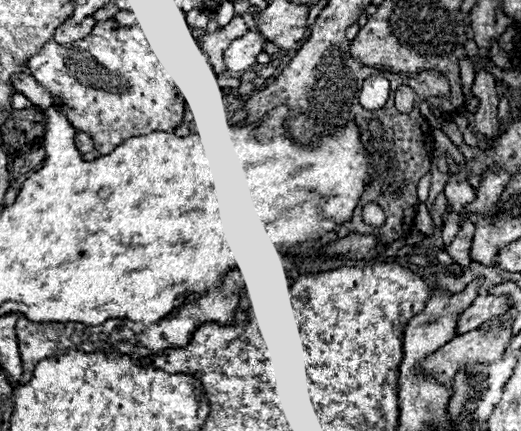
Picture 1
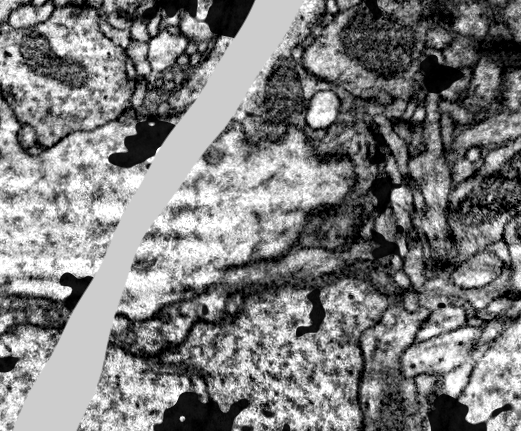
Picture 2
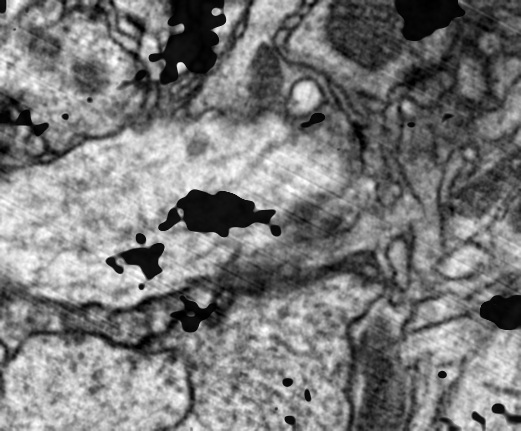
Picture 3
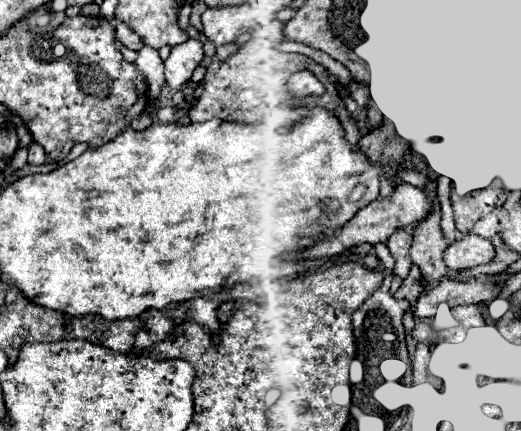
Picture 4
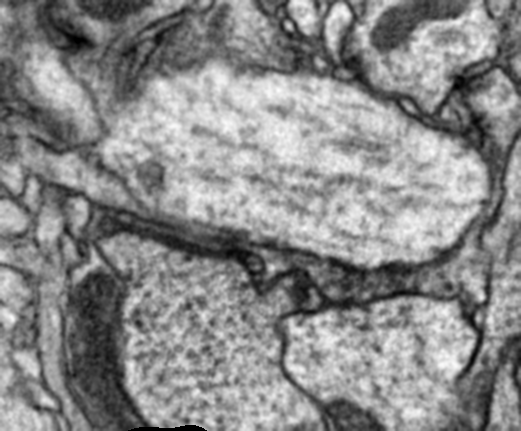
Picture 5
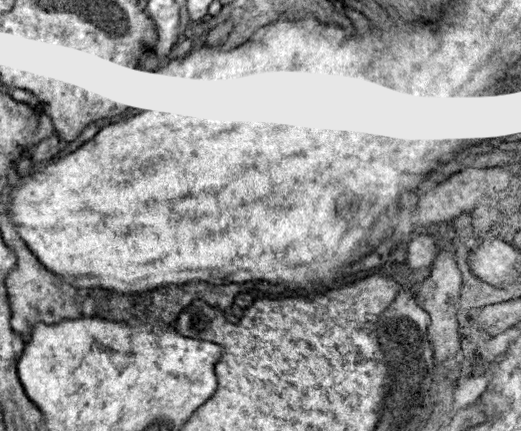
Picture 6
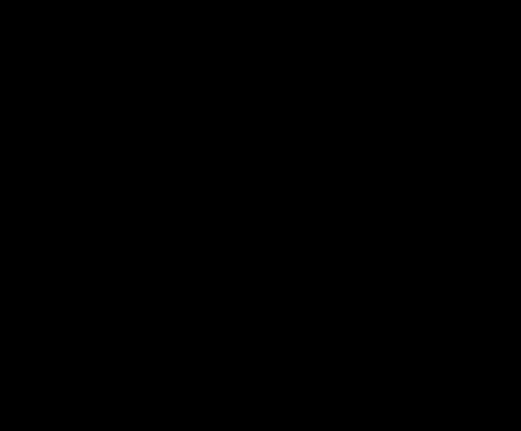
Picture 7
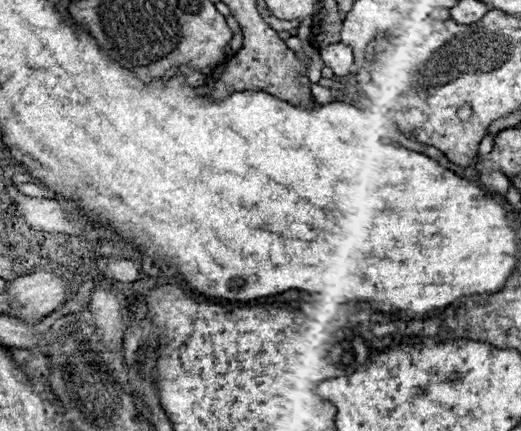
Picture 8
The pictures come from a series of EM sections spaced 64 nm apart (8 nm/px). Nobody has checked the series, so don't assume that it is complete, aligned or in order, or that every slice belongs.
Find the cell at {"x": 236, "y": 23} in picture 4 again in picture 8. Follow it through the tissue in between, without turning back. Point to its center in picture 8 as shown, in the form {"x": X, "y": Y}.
{"x": 287, "y": 3}

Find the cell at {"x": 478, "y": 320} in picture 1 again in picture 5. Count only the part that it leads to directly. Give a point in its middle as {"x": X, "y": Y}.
{"x": 21, "y": 252}

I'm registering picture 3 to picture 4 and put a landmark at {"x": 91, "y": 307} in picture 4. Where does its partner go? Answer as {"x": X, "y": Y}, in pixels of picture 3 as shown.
{"x": 90, "y": 297}

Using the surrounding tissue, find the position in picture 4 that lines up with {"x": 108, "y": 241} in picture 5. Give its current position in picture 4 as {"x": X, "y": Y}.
{"x": 370, "y": 275}

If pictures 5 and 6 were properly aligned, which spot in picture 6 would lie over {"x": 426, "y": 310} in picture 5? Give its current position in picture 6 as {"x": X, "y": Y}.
{"x": 71, "y": 337}

